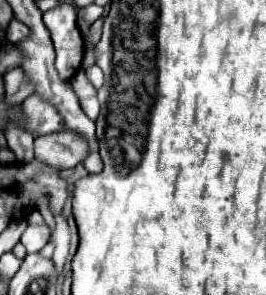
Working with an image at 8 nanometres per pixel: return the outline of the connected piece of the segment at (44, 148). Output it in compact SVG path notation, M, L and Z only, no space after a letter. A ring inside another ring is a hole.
M60 130L58 134L38 136L34 140L34 156L36 160L58 168L74 168L88 156L88 146L78 138L78 134L70 134L70 130Z

